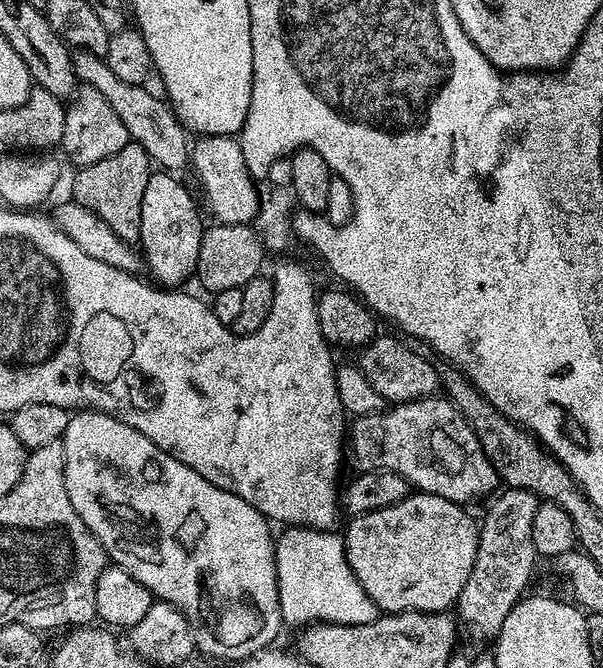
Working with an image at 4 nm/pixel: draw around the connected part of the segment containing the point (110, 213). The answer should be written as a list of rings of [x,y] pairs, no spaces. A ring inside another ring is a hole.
[[[129,142],[118,150],[118,154],[110,154],[110,158],[102,158],[102,162],[79,169],[72,180],[70,196],[76,203],[86,206],[86,210],[98,214],[98,218],[102,218],[102,222],[106,222],[106,226],[118,234],[118,238],[135,245],[142,234],[142,197],[153,171],[154,164],[146,150]]]

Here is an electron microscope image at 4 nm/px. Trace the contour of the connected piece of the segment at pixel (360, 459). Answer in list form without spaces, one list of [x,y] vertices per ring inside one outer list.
[[[439,395],[388,406],[369,416],[355,417],[351,421],[346,444],[350,449],[351,459],[352,456],[356,459],[357,469],[381,468],[402,474],[402,478],[406,478],[415,491],[438,494],[438,498],[446,498],[461,506],[471,505],[471,500],[480,500],[483,496],[491,497],[497,491],[496,483],[501,483],[502,480],[494,470],[490,458],[486,458],[482,442],[478,442],[478,434],[474,434],[470,422],[466,422],[464,415],[453,406],[451,400]]]

